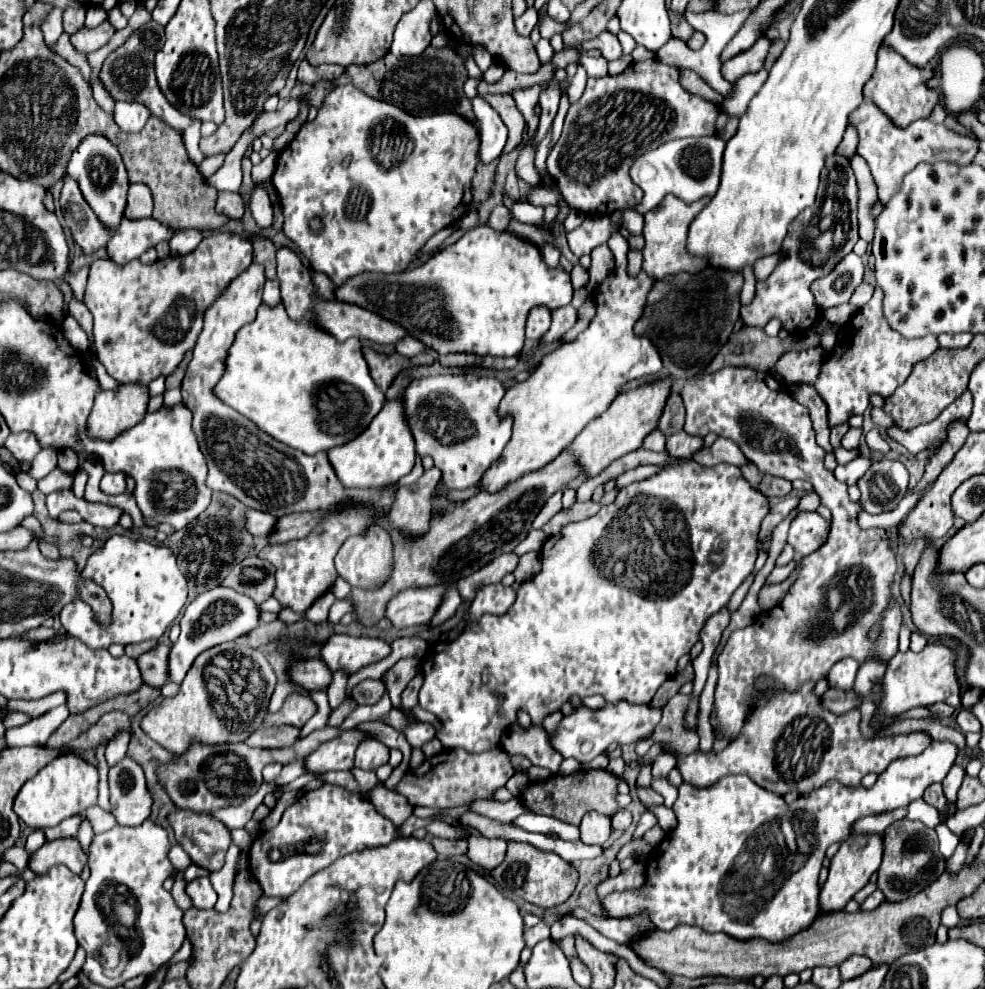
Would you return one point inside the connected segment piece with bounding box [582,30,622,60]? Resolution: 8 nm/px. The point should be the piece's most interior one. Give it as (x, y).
(608, 44)

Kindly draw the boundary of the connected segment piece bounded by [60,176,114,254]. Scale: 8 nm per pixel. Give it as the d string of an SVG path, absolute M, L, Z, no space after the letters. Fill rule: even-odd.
M64 178L64 188L60 194L60 210L66 226L72 232L74 242L82 248L84 254L94 254L98 248L104 248L114 232L108 232L98 220L92 208L88 208L78 184L74 178Z

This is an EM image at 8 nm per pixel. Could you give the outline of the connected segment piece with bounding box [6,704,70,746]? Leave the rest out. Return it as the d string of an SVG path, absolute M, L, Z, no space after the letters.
M66 704L38 716L32 718L30 722L18 726L18 728L10 728L6 732L6 742L8 746L44 746L46 740L50 738L50 734L70 716L70 710Z

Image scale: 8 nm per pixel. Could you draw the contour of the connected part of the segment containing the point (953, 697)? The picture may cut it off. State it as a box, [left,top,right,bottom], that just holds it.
[880,644,962,716]

